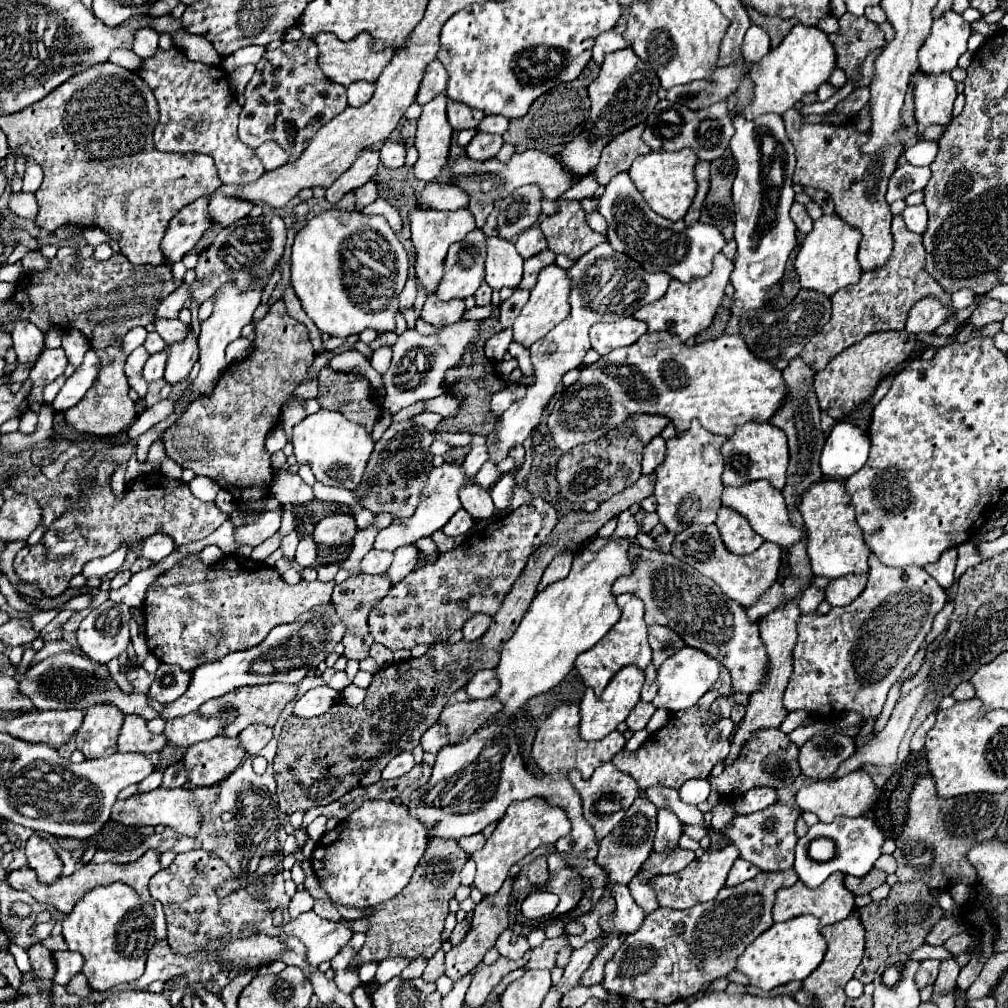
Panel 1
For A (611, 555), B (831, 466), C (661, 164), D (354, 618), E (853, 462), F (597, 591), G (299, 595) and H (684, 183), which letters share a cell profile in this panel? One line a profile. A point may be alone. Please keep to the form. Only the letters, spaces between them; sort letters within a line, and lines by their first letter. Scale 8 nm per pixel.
A F
B E
C H
D
G

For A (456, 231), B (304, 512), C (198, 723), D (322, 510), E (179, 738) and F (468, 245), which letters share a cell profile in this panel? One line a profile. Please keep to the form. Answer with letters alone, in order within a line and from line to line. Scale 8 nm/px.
A
B D
C E
F

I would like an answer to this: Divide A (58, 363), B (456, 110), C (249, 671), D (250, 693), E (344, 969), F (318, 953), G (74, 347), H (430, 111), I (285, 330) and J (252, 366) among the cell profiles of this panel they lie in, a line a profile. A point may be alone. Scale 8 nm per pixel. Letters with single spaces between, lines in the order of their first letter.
A
B
C
D
E
F
G
H
I J

